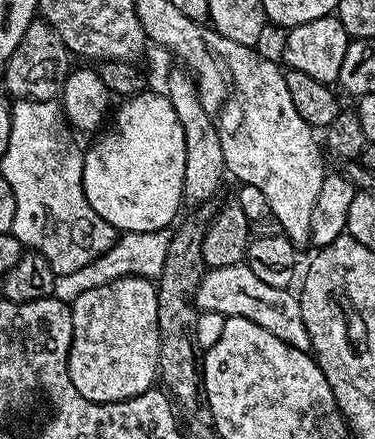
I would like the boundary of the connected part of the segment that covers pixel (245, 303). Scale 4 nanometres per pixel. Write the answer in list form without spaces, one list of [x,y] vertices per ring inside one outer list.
[[[245,262],[236,266],[207,268],[194,295],[194,307],[199,313],[211,311],[225,317],[248,318],[248,322],[264,326],[268,334],[276,334],[280,342],[288,342],[288,346],[301,352],[310,352],[308,330],[304,326],[304,314],[300,314],[297,295],[290,288],[268,286],[268,282],[263,282],[261,278],[256,278],[256,274],[252,274]]]

